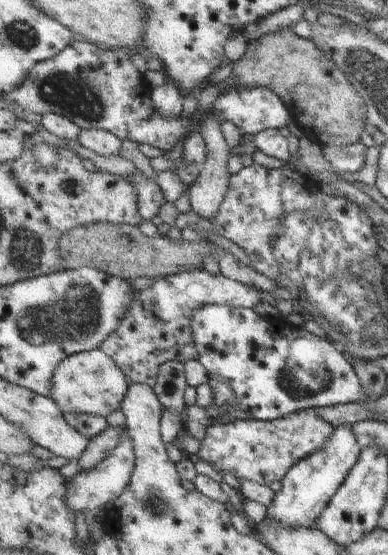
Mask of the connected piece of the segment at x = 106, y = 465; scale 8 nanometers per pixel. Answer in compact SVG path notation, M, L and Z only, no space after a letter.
M124 428L120 434L120 446L116 446L116 450L109 453L100 466L92 470L81 469L74 478L68 481L67 495L64 496L68 508L71 508L74 514L75 512L93 514L100 509L107 508L111 502L119 499L129 488L132 474L135 471L136 453L134 450L132 437L128 434L127 428Z

